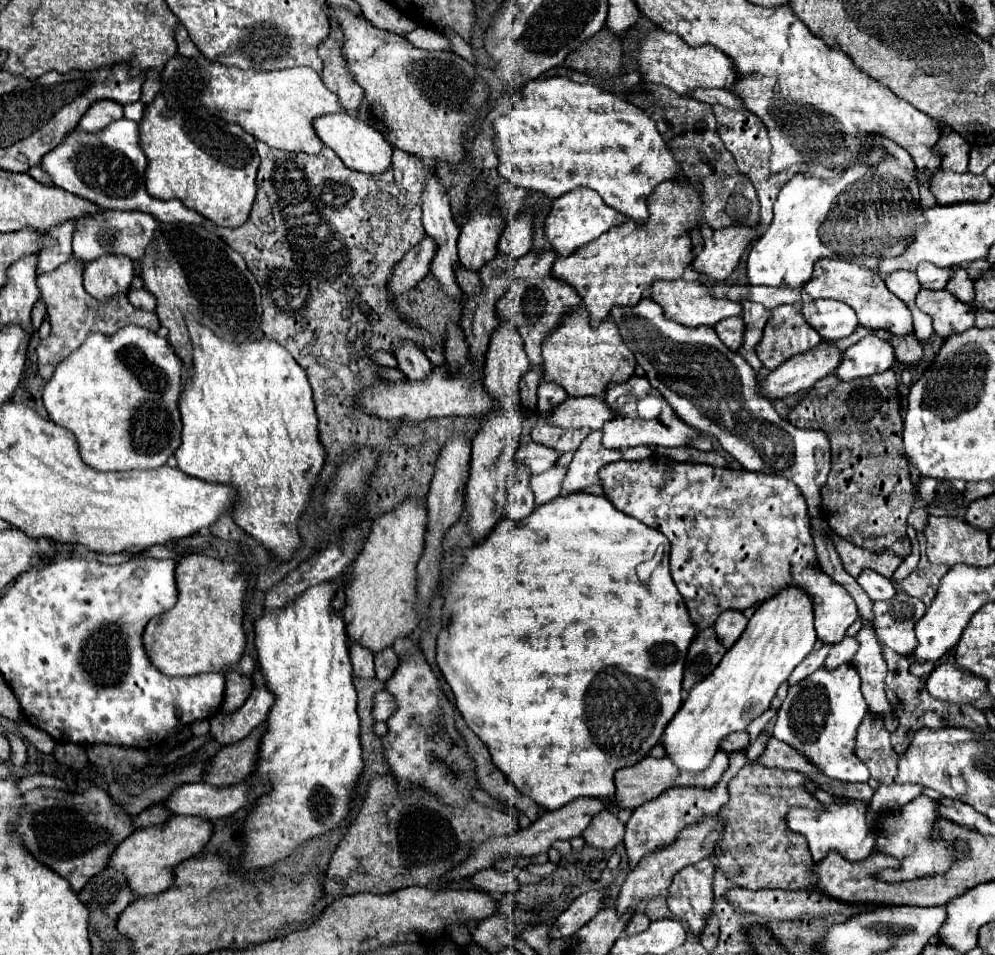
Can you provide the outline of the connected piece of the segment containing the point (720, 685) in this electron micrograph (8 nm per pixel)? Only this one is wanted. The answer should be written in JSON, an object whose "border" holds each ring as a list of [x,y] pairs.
{"border":[[[788,587],[764,601],[712,675],[692,687],[682,707],[668,723],[662,735],[666,757],[672,759],[678,769],[704,771],[720,749],[724,737],[736,731],[746,731],[746,727],[770,707],[778,687],[788,681],[792,669],[812,651],[814,643],[812,599],[804,591]]]}

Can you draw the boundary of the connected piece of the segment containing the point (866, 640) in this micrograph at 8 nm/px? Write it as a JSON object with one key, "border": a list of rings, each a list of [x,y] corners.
{"border":[[[862,623],[858,635],[854,637],[860,647],[852,659],[852,665],[856,667],[860,679],[862,679],[862,693],[864,699],[870,707],[870,711],[874,713],[890,713],[890,703],[886,699],[886,691],[884,691],[884,679],[886,679],[886,663],[884,663],[884,655],[882,655],[882,647],[872,631],[872,627],[868,627],[870,623]]]}

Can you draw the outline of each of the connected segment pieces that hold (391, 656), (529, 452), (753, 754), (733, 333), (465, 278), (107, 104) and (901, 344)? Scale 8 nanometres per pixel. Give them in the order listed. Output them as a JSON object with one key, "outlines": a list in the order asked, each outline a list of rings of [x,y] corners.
{"outlines":[[[[386,647],[384,651],[378,651],[378,653],[374,655],[376,677],[378,677],[380,681],[388,681],[388,679],[394,675],[398,663],[400,663],[400,659],[398,659],[396,653],[392,651],[392,647]]],[[[530,439],[522,441],[522,445],[518,447],[516,455],[514,455],[514,465],[518,467],[528,467],[532,471],[532,475],[536,473],[542,473],[546,469],[550,469],[558,459],[558,453],[544,447],[544,445],[538,445],[538,443],[532,443]]],[[[762,731],[762,733],[758,735],[758,739],[746,749],[746,761],[754,761],[754,759],[758,759],[758,757],[764,753],[766,743],[768,743],[768,733]]],[[[740,317],[722,319],[720,323],[714,325],[714,329],[716,329],[716,333],[720,335],[720,339],[724,341],[724,345],[730,351],[738,351],[740,349],[740,343],[744,339],[744,321]]],[[[458,265],[458,269],[456,269],[456,281],[458,281],[460,289],[462,289],[466,295],[478,293],[478,291],[482,289],[476,271],[470,271],[470,269],[466,269],[464,265]]],[[[98,101],[94,103],[86,115],[80,119],[78,123],[78,131],[84,131],[84,133],[98,133],[102,131],[104,127],[108,127],[110,123],[122,119],[122,107],[112,103],[112,101]]],[[[878,329],[876,335],[880,339],[886,339],[892,343],[892,347],[896,349],[896,359],[902,361],[902,363],[908,363],[908,365],[914,365],[914,363],[920,363],[922,359],[922,345],[920,341],[910,333],[910,335],[892,335],[884,329]]]]}

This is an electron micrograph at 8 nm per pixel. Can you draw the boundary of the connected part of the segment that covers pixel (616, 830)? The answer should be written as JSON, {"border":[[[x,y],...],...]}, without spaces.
{"border":[[[600,811],[600,815],[592,817],[592,823],[582,837],[594,849],[612,851],[624,837],[624,825],[612,811]]]}

